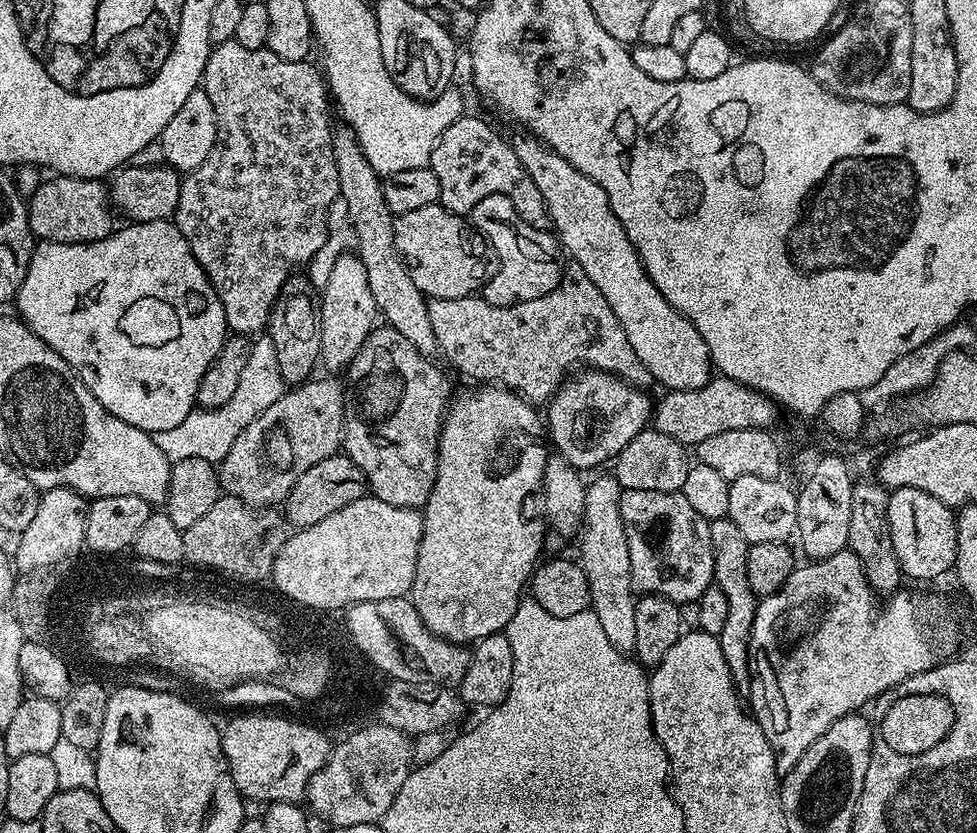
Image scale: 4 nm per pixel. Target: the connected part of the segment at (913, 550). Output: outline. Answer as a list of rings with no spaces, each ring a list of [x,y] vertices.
[[[913,488],[891,489],[888,498],[888,525],[890,542],[894,542],[894,554],[900,563],[901,573],[912,580],[936,580],[943,572],[951,573],[956,563],[956,512],[947,508],[938,498],[926,494],[926,490]]]

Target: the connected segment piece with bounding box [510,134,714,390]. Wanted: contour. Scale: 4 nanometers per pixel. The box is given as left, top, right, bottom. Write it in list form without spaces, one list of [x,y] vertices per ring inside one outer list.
[[[520,135],[524,136],[511,137],[512,149],[514,154],[518,154],[518,162],[522,162],[526,174],[530,174],[534,186],[538,186],[542,198],[546,198],[552,228],[560,241],[561,248],[570,257],[571,263],[586,270],[590,282],[594,282],[594,286],[602,290],[602,298],[610,302],[610,310],[614,310],[622,330],[626,330],[626,338],[630,338],[630,346],[634,346],[634,354],[638,354],[642,366],[646,366],[653,381],[657,385],[665,384],[663,387],[668,390],[694,390],[706,386],[709,380],[713,379],[714,365],[702,334],[698,334],[696,327],[678,309],[670,306],[666,298],[662,298],[658,286],[654,286],[654,282],[646,274],[640,255],[634,250],[618,214],[614,214],[606,190],[602,190],[598,182],[586,178],[582,170],[574,170],[574,166],[570,166],[570,162],[566,162],[562,154],[558,154],[537,136]]]

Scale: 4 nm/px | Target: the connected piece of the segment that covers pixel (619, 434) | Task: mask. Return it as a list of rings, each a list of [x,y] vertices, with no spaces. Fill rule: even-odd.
[[[580,370],[569,375],[546,405],[546,432],[551,447],[577,470],[615,461],[626,442],[649,427],[654,400],[644,392],[643,387],[629,384],[612,372]]]

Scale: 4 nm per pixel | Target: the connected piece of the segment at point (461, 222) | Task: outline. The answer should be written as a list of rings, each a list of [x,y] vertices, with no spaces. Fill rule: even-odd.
[[[439,203],[397,216],[394,242],[408,267],[410,278],[414,278],[414,286],[433,300],[479,293],[498,267],[488,241],[465,217],[456,216]]]

